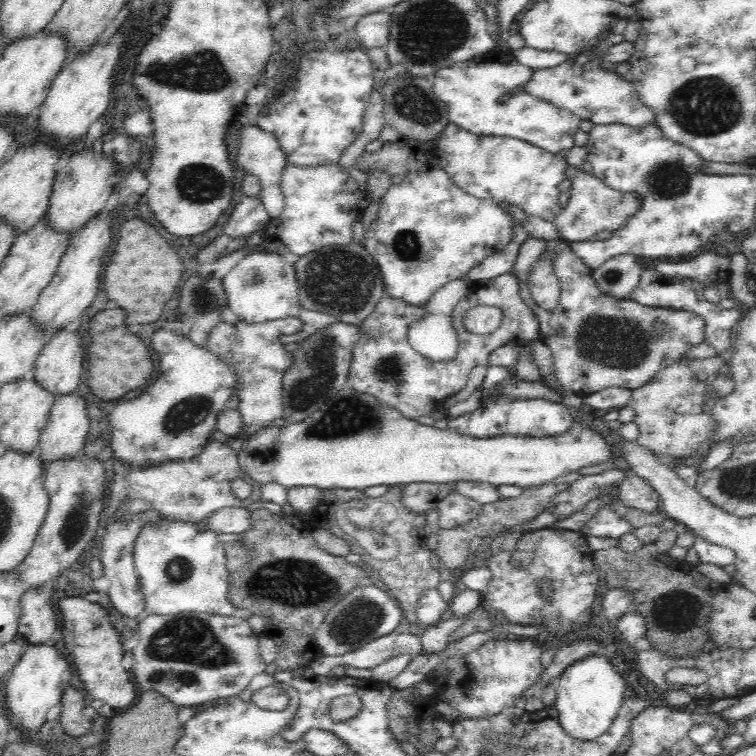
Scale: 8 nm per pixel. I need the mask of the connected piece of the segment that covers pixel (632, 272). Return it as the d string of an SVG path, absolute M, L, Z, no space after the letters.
M622 254L606 260L598 270L593 271L593 277L603 293L618 299L627 299L637 285L641 272L634 256Z

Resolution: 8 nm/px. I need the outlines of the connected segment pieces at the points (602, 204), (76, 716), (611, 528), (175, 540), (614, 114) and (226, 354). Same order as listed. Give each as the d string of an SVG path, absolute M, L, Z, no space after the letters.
M566 165L566 180L572 183L570 200L566 209L554 222L558 227L559 234L566 242L587 241L601 230L614 230L624 224L632 214L636 214L640 202L632 194L624 194L610 190L602 184L596 176L584 172L581 167Z
M67 686L62 692L60 708L60 724L68 736L82 736L88 732L92 726L91 720L83 718L80 710L87 705L85 692L78 692L74 688Z
M602 507L586 523L583 534L619 539L624 534L632 533L634 529L634 525L628 523L628 519L622 518L609 507Z
M162 517L160 526L146 524L134 546L138 584L148 615L170 616L202 612L234 617L236 608L228 598L228 569L224 547L238 534L216 534L201 523L178 522Z
M600 35L589 51L584 50L571 55L558 66L535 70L531 74L530 80L516 89L515 93L520 94L520 89L524 90L526 94L549 102L562 110L567 110L582 120L592 120L595 125L632 125L632 127L639 127L640 125L654 123L654 113L642 102L632 82L623 79L622 75L613 74L608 69L602 68L604 54L608 49L609 45L606 38Z
M289 317L282 321L254 326L241 321L236 325L222 322L210 332L207 349L221 358L233 372L235 396L238 396L237 409L244 428L264 428L272 425L276 418L283 418L281 378L290 364L291 356L282 347L279 336L294 334L300 329L300 321Z

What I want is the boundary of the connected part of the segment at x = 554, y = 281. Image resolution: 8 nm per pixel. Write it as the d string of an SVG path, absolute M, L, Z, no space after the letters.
M545 255L540 261L536 262L528 282L532 297L545 310L556 308L560 287L558 279L551 273L552 255Z

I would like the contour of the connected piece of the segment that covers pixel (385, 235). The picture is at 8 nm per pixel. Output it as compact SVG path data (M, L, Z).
M427 165L422 172L406 175L388 188L379 204L376 219L367 227L365 248L382 269L386 296L424 306L439 286L460 279L461 274L509 244L512 240L510 228L511 218L502 208L490 201L470 198L450 181L446 172Z

